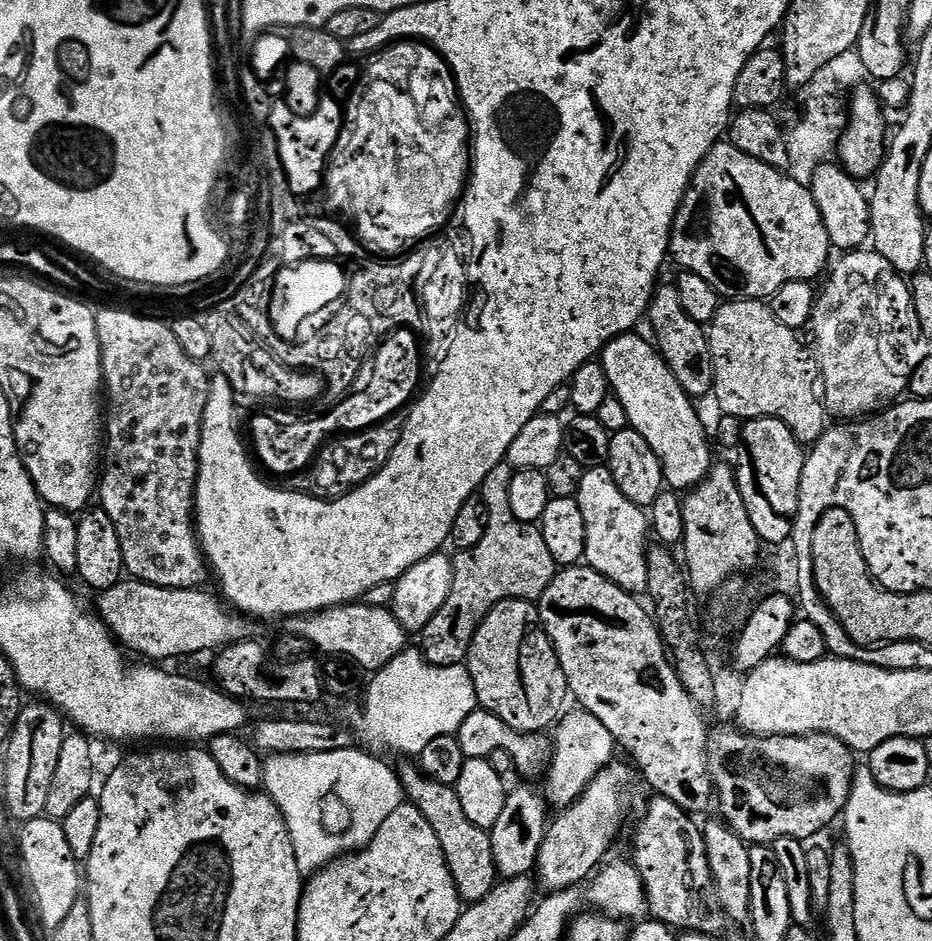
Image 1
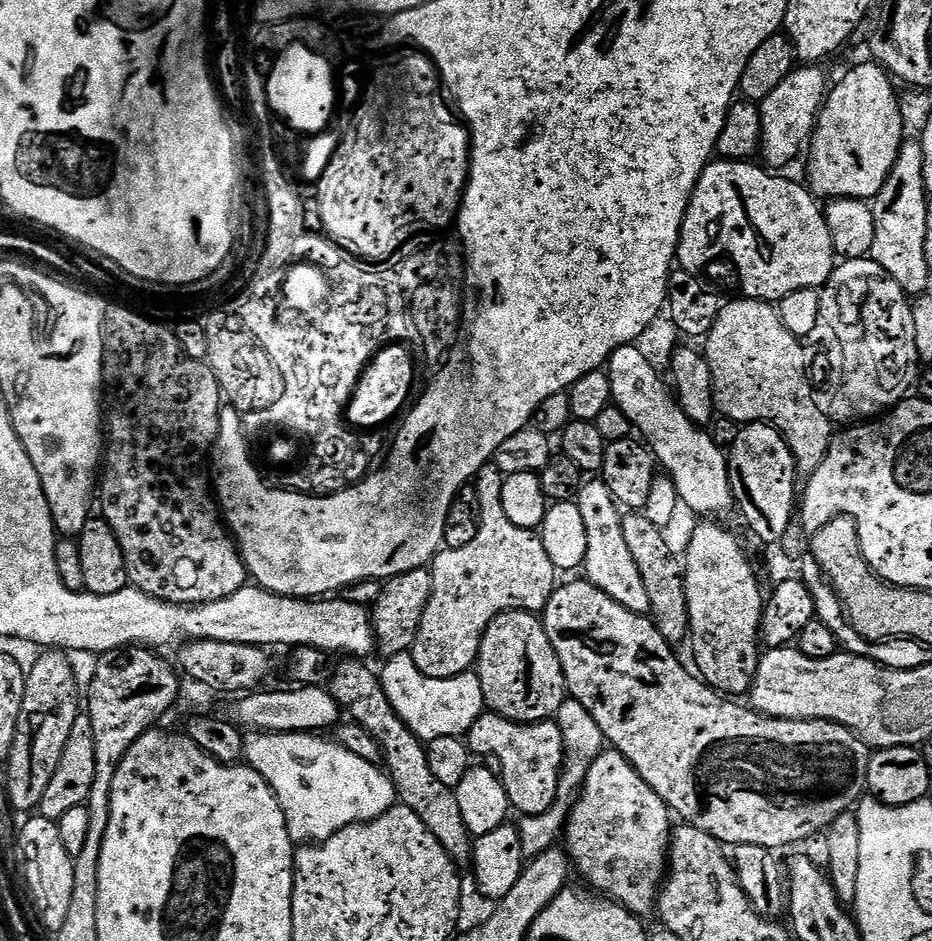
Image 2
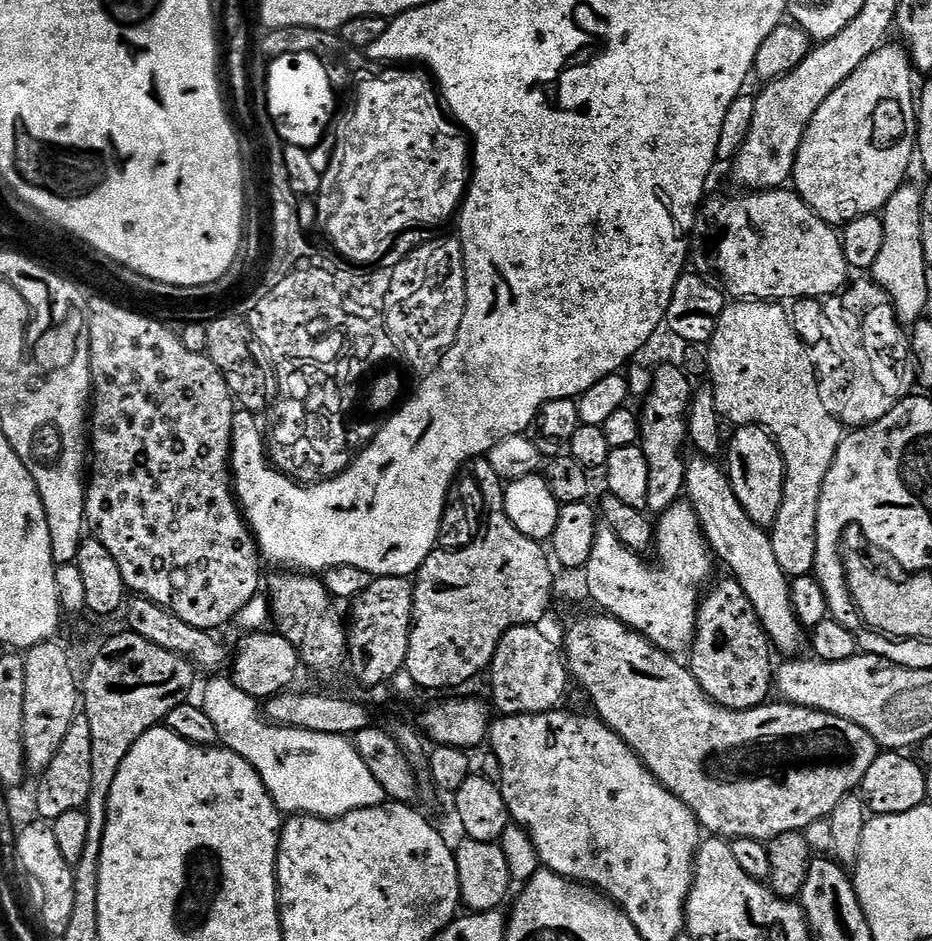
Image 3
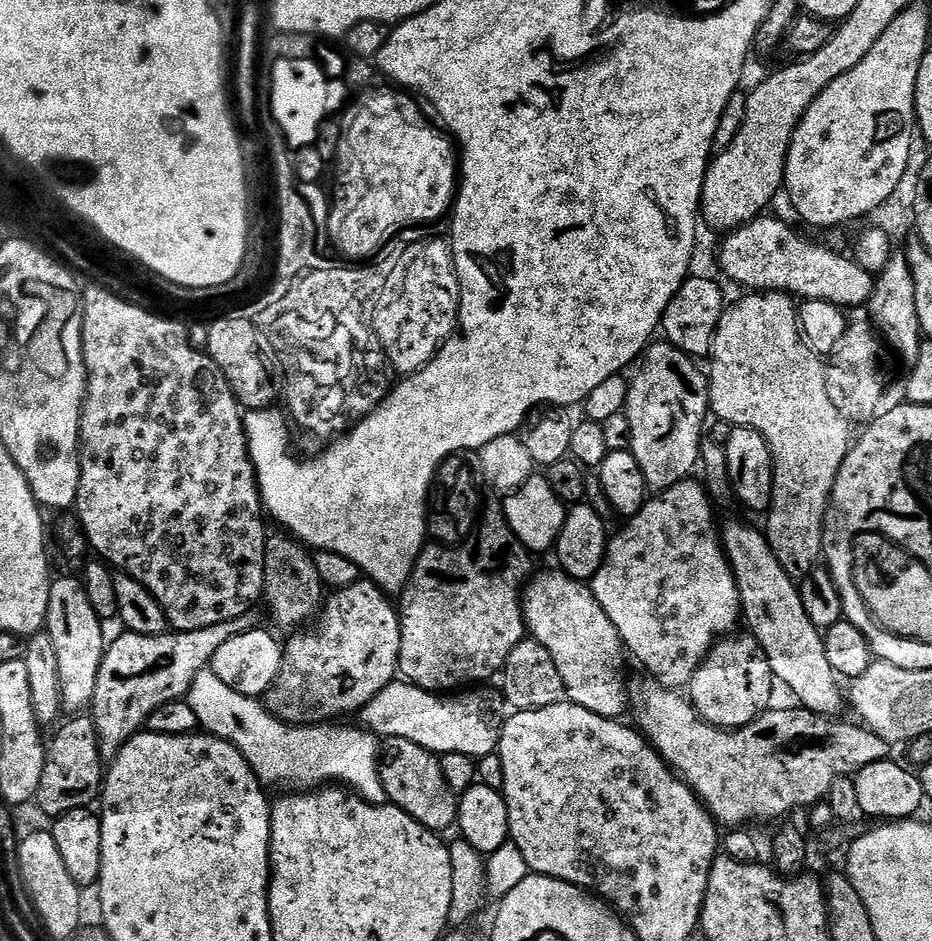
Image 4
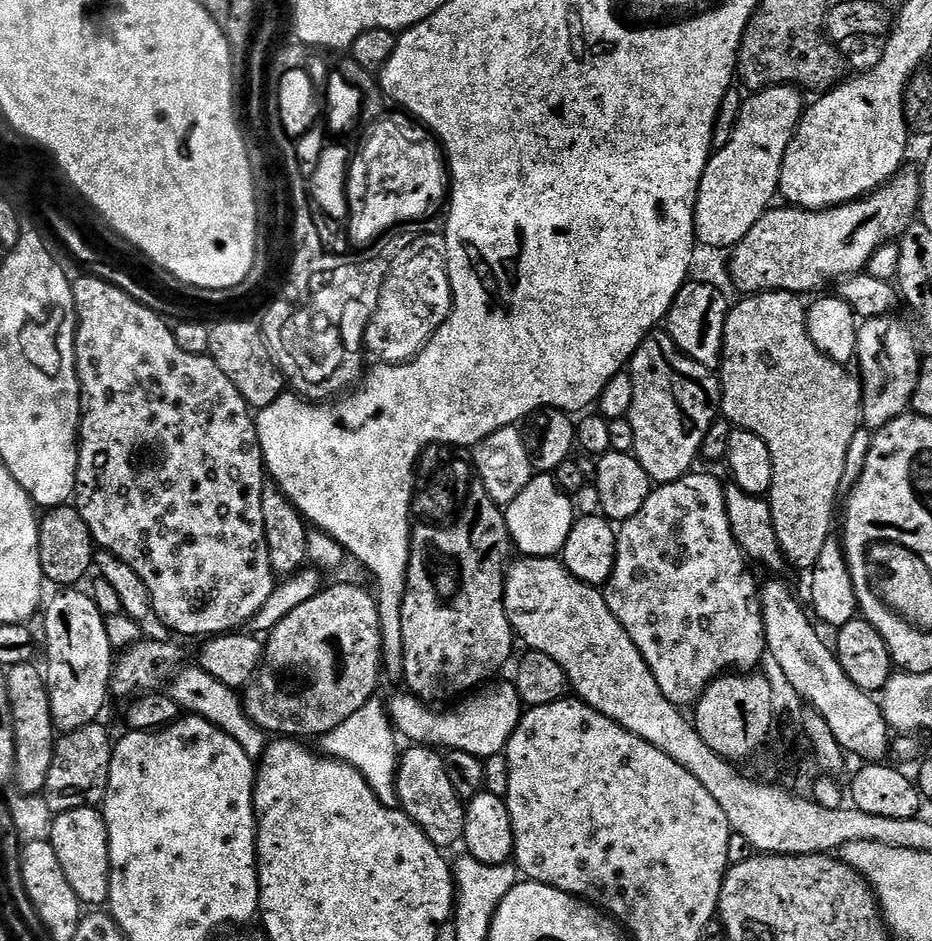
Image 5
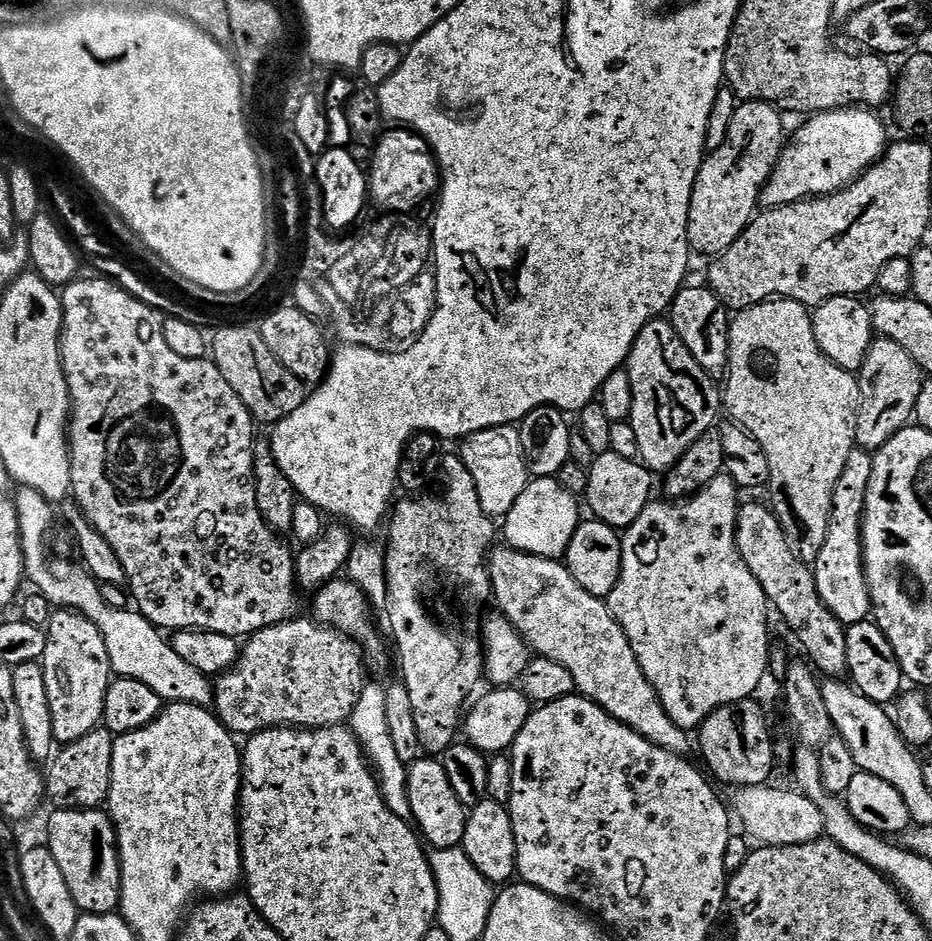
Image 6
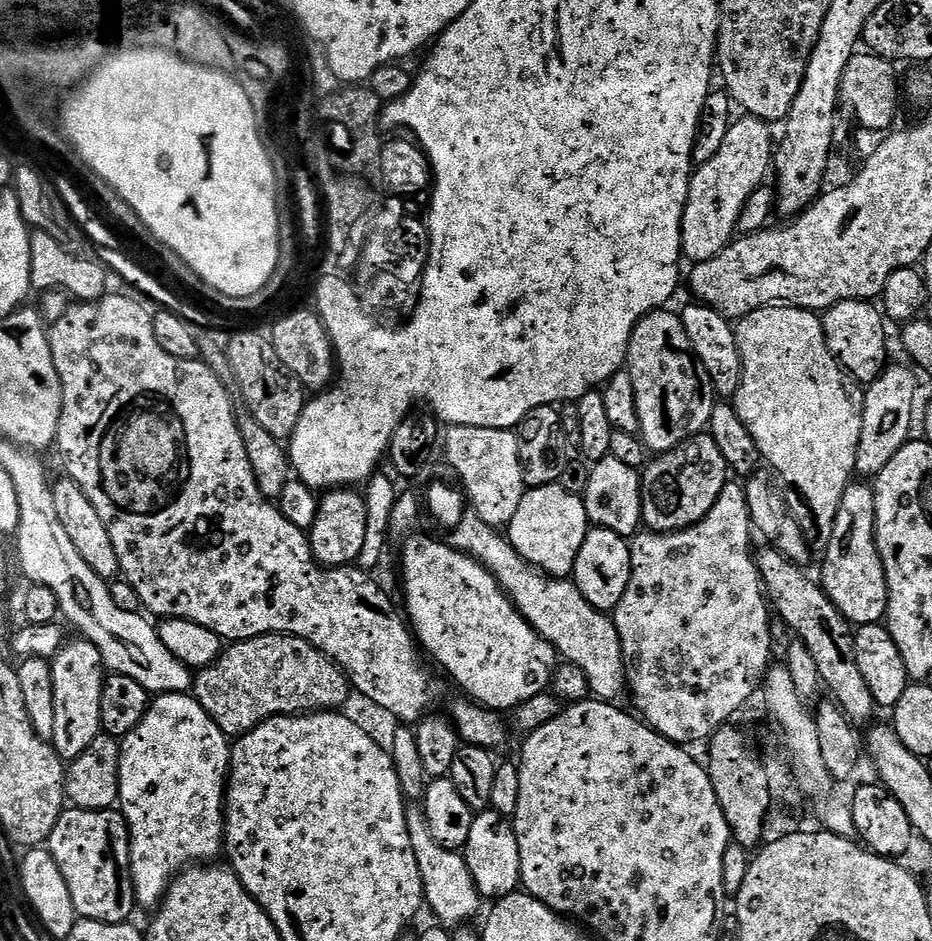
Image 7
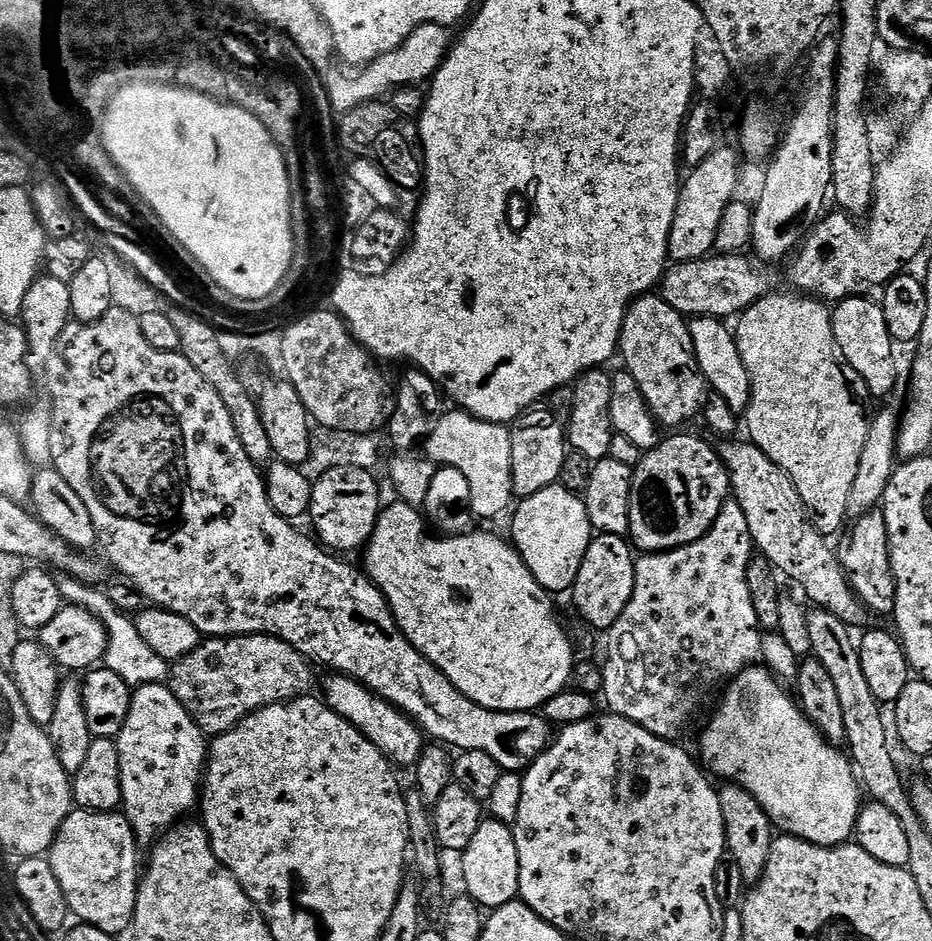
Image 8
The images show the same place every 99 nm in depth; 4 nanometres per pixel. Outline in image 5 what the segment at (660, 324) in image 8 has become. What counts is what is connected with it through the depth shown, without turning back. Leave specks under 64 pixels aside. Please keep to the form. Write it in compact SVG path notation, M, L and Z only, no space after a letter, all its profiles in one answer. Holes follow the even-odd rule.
M653 330L648 333L630 361L630 375L634 382L634 402L630 406L626 419L634 430L632 452L636 461L646 470L653 485L659 486L680 480L693 471L693 462L700 451L710 426L719 417L721 386L719 377L713 369L694 362L681 350L672 337L664 330Z

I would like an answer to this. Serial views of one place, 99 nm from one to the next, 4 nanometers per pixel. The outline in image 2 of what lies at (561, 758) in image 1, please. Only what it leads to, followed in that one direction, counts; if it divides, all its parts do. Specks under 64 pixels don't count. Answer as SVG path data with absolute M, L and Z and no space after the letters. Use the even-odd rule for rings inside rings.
M565 698L562 706L558 706L554 722L562 734L564 743L564 766L560 774L560 785L556 788L556 798L549 803L548 808L537 816L524 816L519 821L520 837L522 838L522 850L525 857L531 858L549 852L561 839L562 833L568 823L568 814L572 811L572 805L580 791L584 787L584 779L590 770L590 766L605 751L606 741L602 730L598 730L598 722L590 718L590 710L582 706L582 702L571 698Z

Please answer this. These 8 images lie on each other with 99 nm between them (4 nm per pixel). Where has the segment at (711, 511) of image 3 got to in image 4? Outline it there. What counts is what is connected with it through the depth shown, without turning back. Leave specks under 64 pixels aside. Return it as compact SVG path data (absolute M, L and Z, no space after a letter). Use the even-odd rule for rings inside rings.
M732 520L725 528L723 525L722 543L738 586L743 623L748 623L747 631L762 646L773 677L800 699L797 700L799 707L807 708L816 716L839 717L840 711L846 708L846 696L842 688L840 692L841 681L826 658L821 629L810 622L797 581L786 574L782 562L774 558L767 535L761 529L759 532L748 524Z

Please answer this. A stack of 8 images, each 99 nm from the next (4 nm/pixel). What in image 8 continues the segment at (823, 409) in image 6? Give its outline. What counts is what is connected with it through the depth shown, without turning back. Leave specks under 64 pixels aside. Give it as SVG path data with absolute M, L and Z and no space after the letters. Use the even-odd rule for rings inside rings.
M765 294L758 302L754 302L742 313L739 313L738 319L734 324L734 335L736 345L742 354L742 362L750 374L752 383L752 397L748 403L746 419L748 419L748 432L751 443L757 444L779 468L794 482L798 494L802 498L807 515L810 517L812 524L826 538L832 538L832 535L843 526L844 520L849 519L848 503L850 502L850 489L854 486L854 478L858 478L858 462L862 458L862 449L866 447L866 434L870 434L870 411L868 412L868 403L870 397L868 388L862 382L862 378L856 375L850 375L837 347L832 329L832 308L825 301L819 298L813 298L807 294L791 294L792 296L772 296Z

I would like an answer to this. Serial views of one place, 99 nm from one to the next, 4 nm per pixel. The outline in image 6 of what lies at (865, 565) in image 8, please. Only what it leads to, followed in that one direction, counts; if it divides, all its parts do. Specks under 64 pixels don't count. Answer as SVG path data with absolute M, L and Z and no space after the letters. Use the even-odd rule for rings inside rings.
M852 448L835 484L826 542L822 542L822 550L818 550L818 558L812 568L822 602L826 602L830 614L834 614L834 618L838 618L845 626L872 616L872 590L864 572L864 508L866 490L869 489L870 475L873 474L872 457L865 448Z

